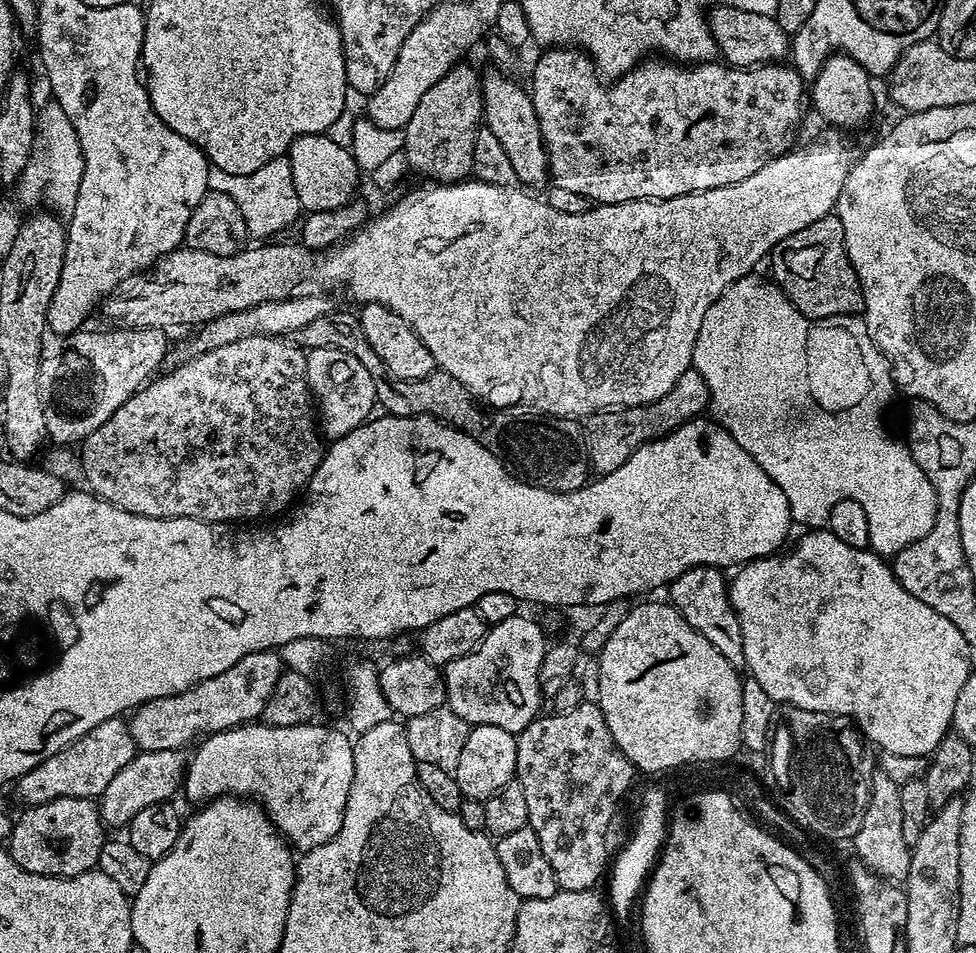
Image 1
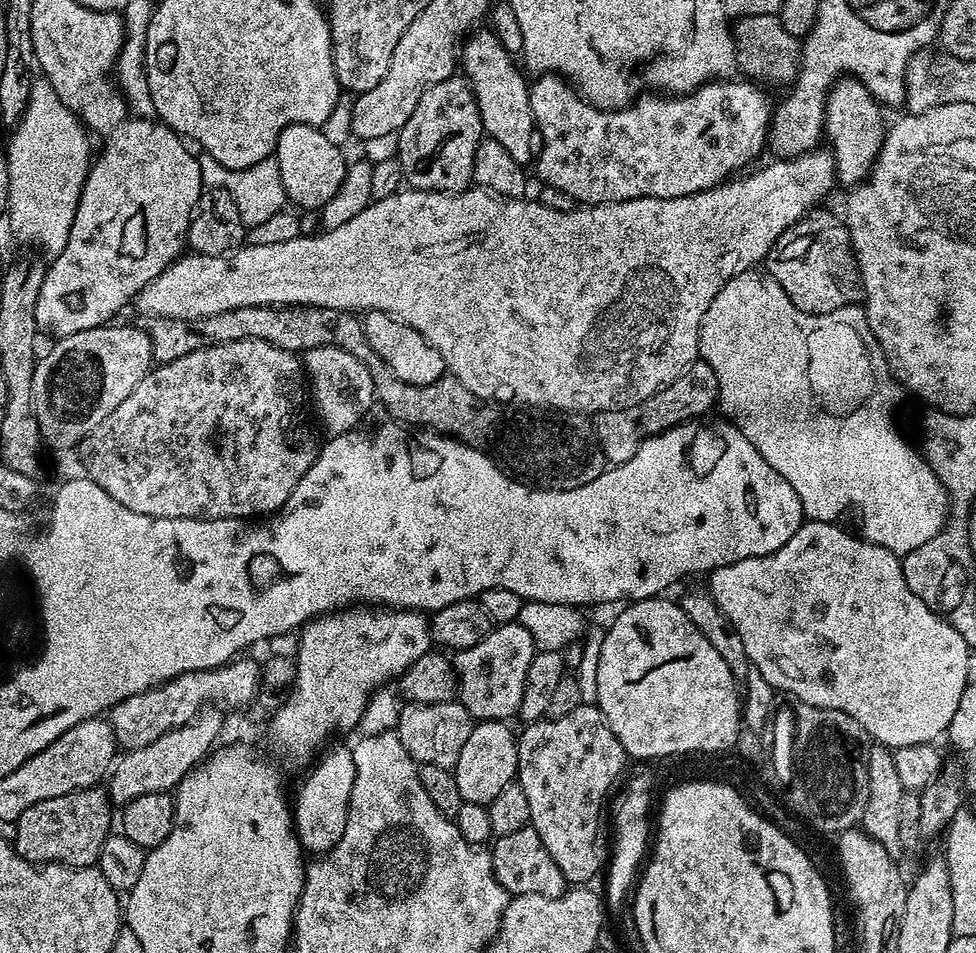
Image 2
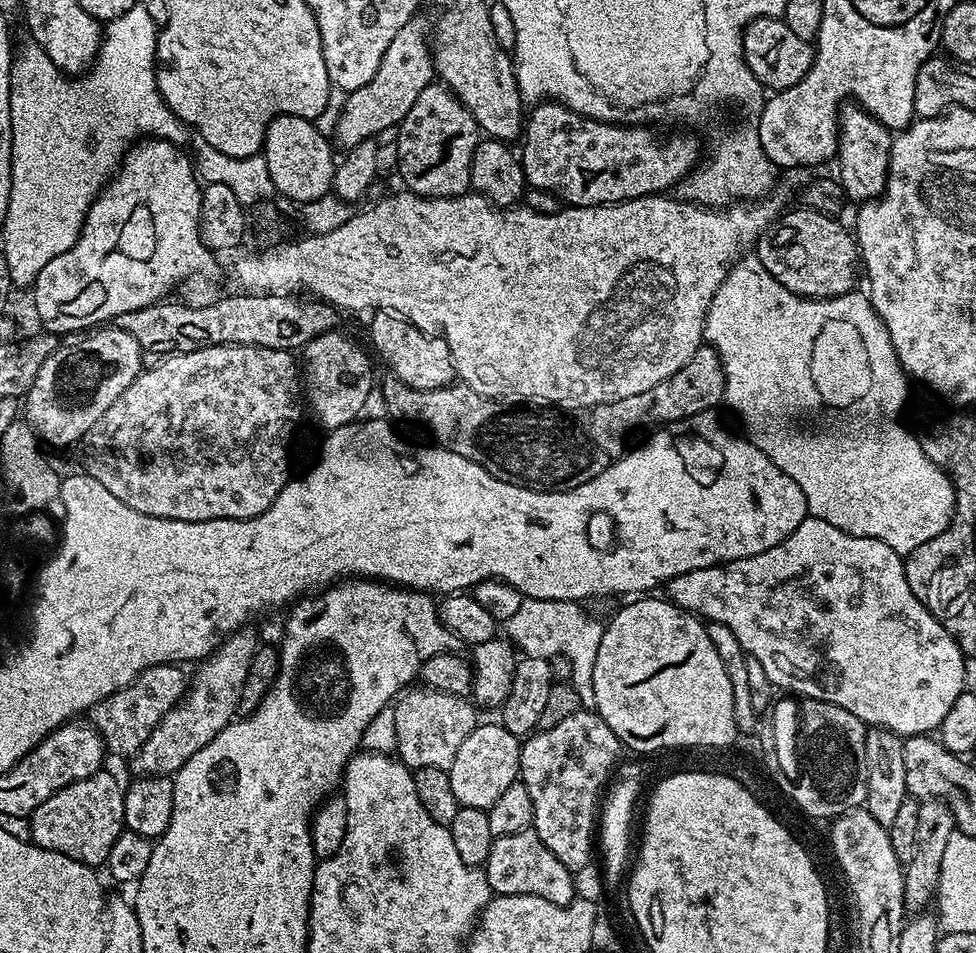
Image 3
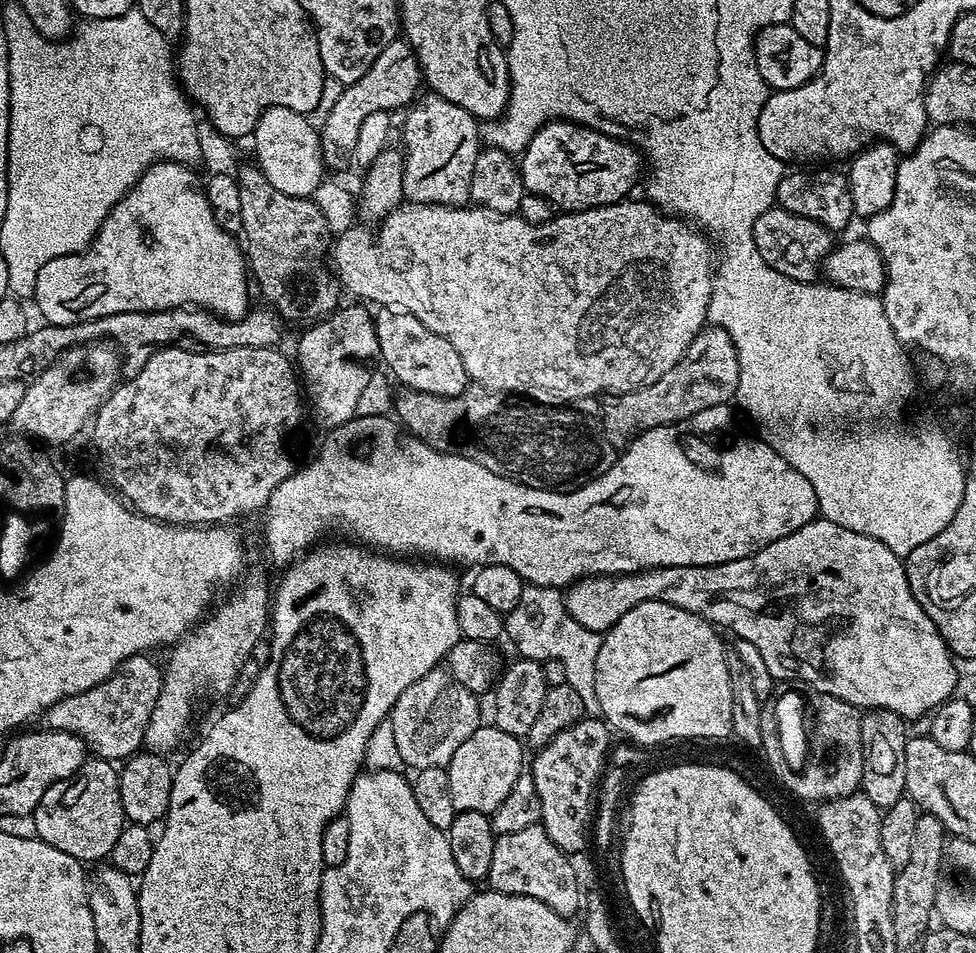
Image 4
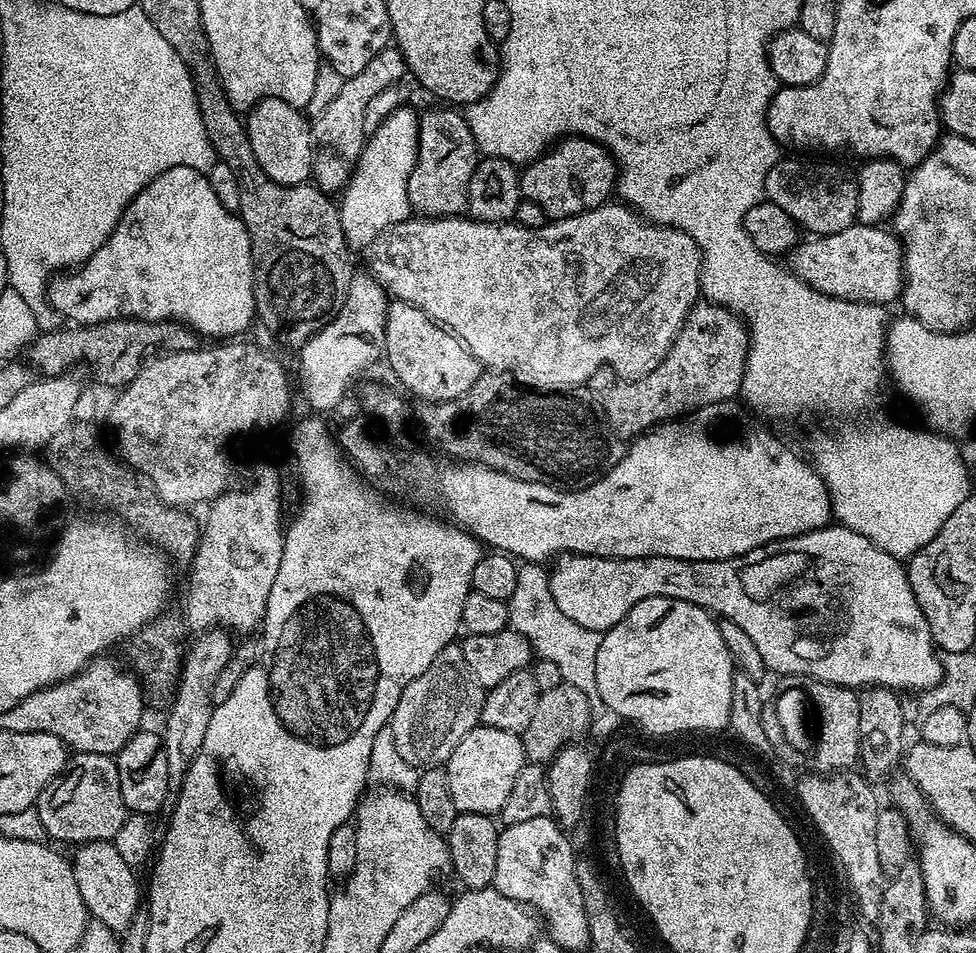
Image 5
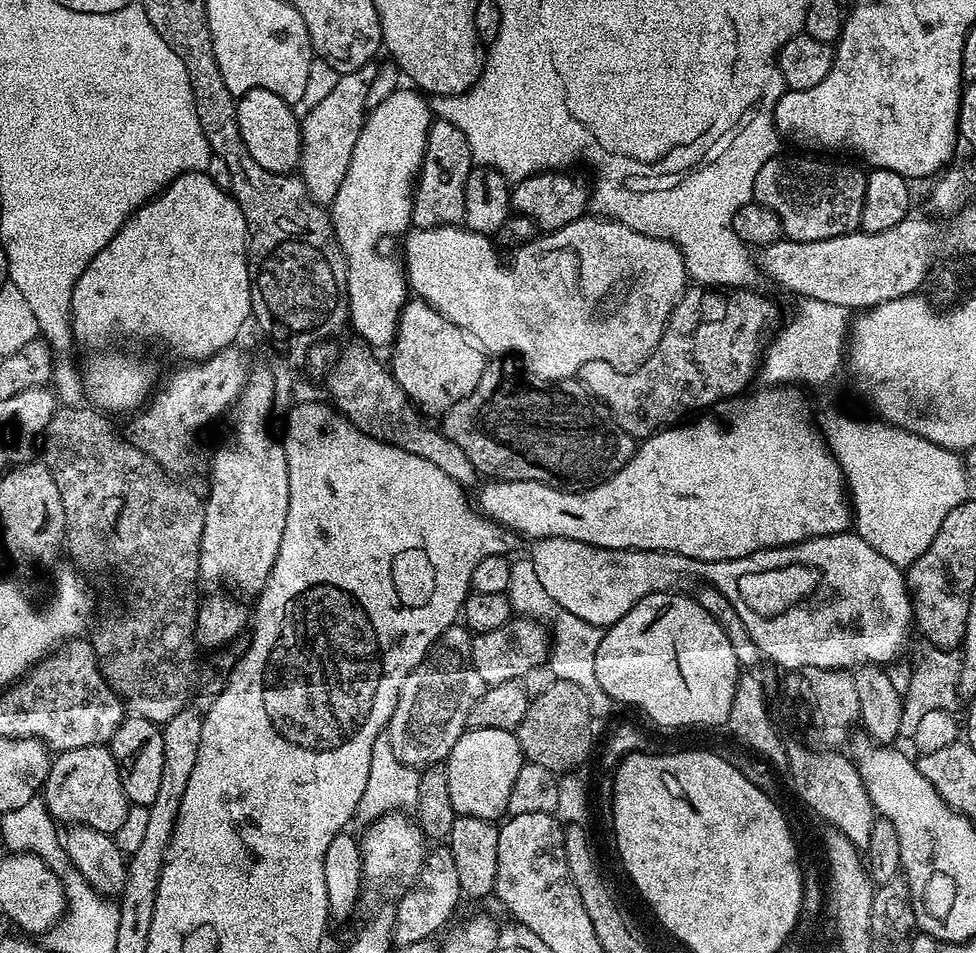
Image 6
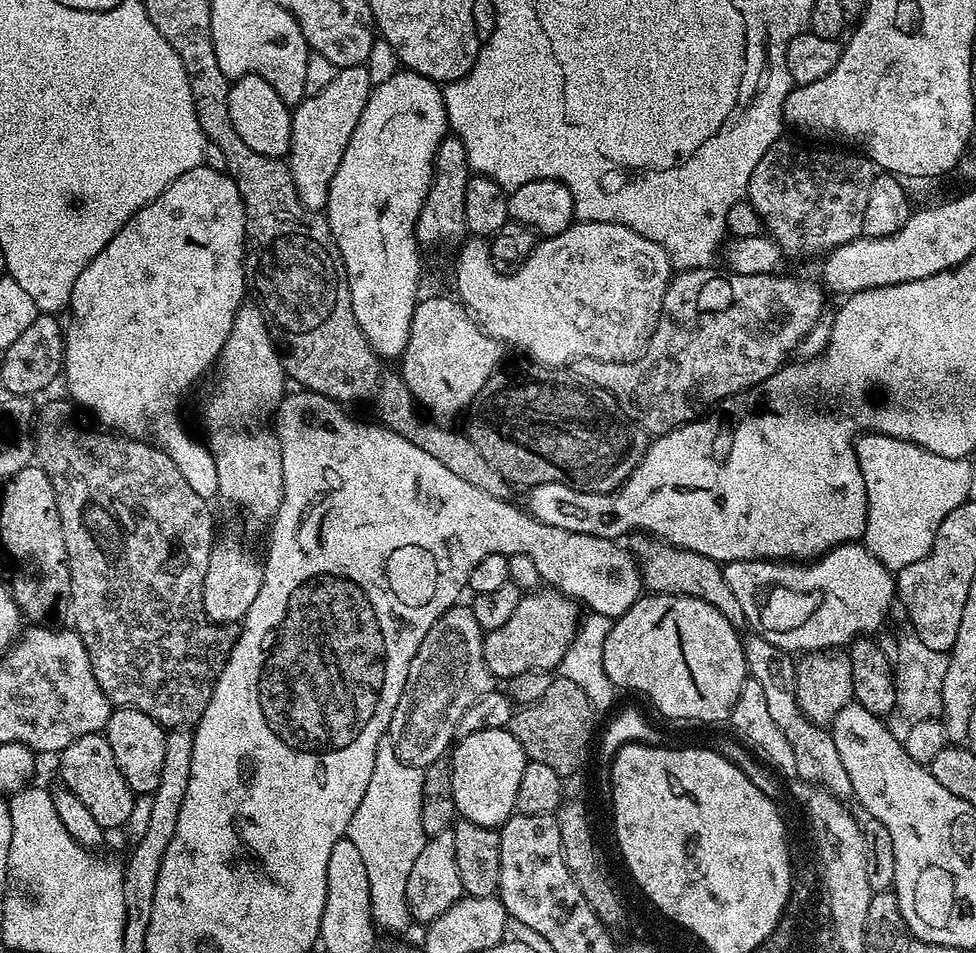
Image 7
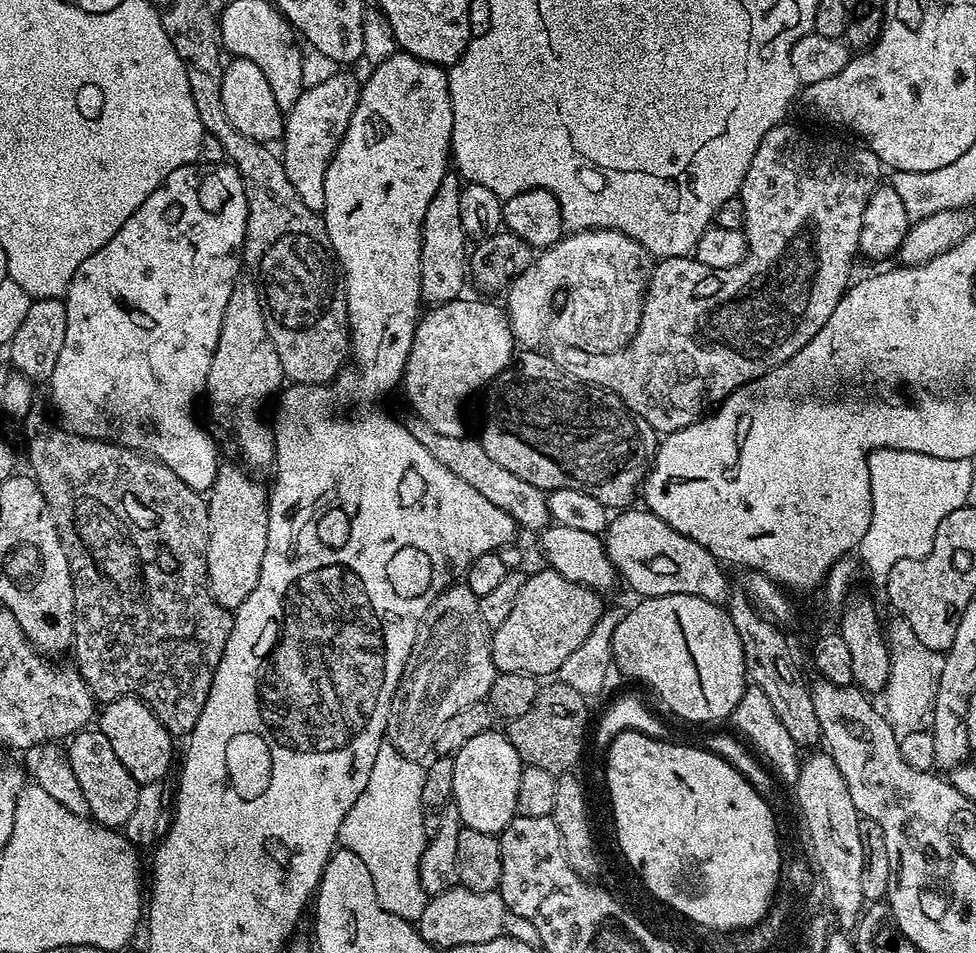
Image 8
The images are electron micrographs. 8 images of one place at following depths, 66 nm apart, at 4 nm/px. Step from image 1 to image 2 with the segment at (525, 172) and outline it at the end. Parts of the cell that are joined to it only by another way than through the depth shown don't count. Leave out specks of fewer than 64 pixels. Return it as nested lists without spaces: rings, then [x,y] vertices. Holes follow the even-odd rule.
[[[491,30],[480,31],[473,31],[462,45],[463,79],[472,88],[487,139],[502,142],[502,146],[510,150],[514,162],[531,165],[534,160],[534,121],[530,110],[529,81],[524,81],[525,73],[518,64],[516,69],[513,53],[505,50],[496,35]]]

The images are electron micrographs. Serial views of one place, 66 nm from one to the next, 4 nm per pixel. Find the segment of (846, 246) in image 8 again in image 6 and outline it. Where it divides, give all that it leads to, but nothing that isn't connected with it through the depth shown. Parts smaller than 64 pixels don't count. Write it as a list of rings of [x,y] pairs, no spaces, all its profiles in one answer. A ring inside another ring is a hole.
[[[777,154],[758,170],[752,194],[757,204],[778,214],[781,233],[787,239],[814,242],[834,238],[859,229],[868,181],[865,169],[860,168],[835,164],[832,160],[807,160],[804,156]],[[692,286],[674,306],[658,346],[637,368],[621,370],[610,366],[610,362],[586,362],[579,370],[578,380],[616,415],[618,423],[633,438],[647,438],[693,414],[703,413],[721,400],[741,395],[761,367],[766,347],[764,331],[775,320],[775,306],[763,300],[756,290],[725,294]]]

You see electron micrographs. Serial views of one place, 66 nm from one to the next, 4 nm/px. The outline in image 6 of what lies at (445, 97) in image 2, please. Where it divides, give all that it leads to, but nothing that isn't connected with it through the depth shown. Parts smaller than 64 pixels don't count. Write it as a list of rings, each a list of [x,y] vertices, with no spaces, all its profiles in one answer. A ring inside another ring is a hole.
[[[433,119],[428,137],[426,138],[426,154],[420,167],[420,175],[416,177],[416,186],[412,194],[412,223],[413,229],[418,228],[451,228],[465,223],[466,210],[466,178],[474,167],[470,154],[470,142],[466,142],[466,134],[458,130],[450,122]]]

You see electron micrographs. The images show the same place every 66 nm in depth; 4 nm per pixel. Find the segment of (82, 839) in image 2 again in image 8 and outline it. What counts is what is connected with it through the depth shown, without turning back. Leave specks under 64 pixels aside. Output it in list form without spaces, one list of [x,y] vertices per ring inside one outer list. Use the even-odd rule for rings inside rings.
[[[89,726],[67,741],[66,751],[70,758],[70,767],[74,769],[74,778],[78,778],[82,794],[86,794],[88,816],[104,828],[123,829],[138,803],[141,785],[132,777],[130,770],[122,766],[118,754],[114,754],[114,749],[106,739],[106,734]]]

